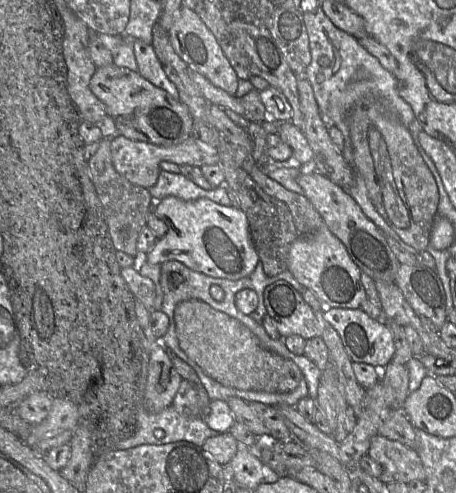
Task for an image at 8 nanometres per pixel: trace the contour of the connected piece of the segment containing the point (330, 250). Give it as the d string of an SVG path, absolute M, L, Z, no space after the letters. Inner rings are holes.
M324 224L315 232L298 236L292 243L287 270L304 287L311 290L326 307L360 308L368 299L361 278L363 272L350 257L344 244Z

